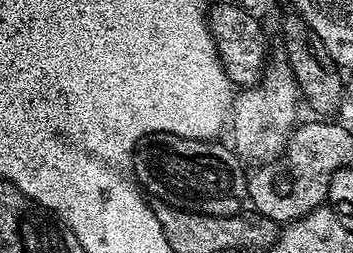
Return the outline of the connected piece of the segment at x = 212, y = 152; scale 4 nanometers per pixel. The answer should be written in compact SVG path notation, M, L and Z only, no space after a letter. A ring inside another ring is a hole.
M153 133L137 146L131 169L140 188L146 194L154 193L158 202L178 209L190 209L192 213L230 217L246 208L249 200L249 177L247 172L245 173L246 166L241 158L233 152L228 144L220 145L221 143L217 139L188 141L185 137L176 137L170 133Z

